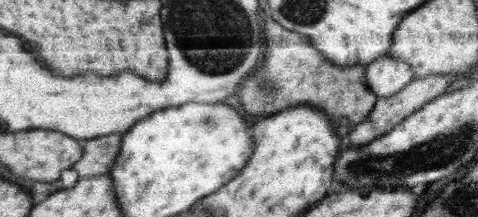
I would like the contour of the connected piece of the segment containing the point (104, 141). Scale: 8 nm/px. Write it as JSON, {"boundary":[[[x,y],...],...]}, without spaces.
{"boundary":[[[121,132],[110,133],[108,136],[99,136],[83,143],[85,157],[77,161],[72,169],[77,171],[79,178],[91,178],[107,175],[116,163],[117,155],[124,138]]]}

